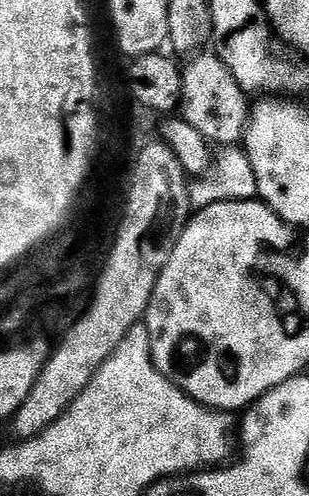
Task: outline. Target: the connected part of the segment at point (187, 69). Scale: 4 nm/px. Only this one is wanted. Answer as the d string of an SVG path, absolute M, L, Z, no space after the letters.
M203 50L187 59L182 68L181 119L196 126L214 146L238 146L243 143L252 107L247 93L232 78L228 66L213 51Z

